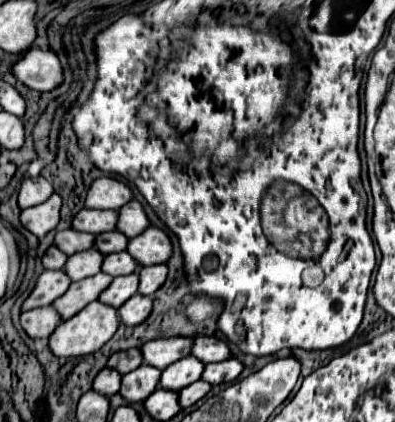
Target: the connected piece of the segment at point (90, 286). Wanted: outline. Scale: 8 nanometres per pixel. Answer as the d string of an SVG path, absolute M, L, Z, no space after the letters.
M97 273L89 279L71 283L69 291L65 295L61 295L61 299L57 299L57 303L53 303L53 305L57 307L57 311L61 311L63 319L69 319L69 317L77 315L81 309L85 309L89 303L97 301L99 295L111 285L111 281L113 281L113 275Z

